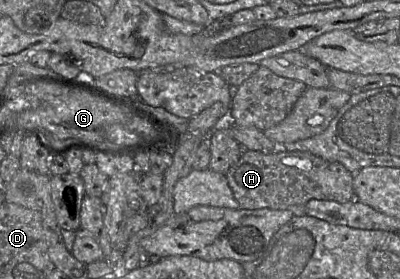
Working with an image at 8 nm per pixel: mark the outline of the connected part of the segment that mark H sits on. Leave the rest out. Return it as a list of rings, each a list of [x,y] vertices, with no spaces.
[[[279,149],[273,153],[244,150],[225,174],[239,209],[288,210],[293,216],[306,215],[305,206],[310,200],[346,203],[355,199],[353,176],[338,162],[326,161],[308,152]]]

